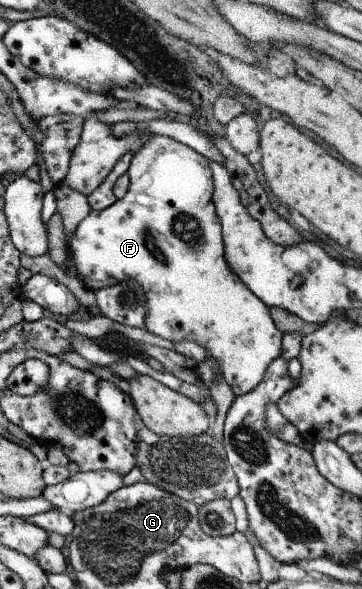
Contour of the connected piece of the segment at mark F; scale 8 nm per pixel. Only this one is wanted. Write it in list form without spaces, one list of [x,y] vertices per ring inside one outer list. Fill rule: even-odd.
[[[151,135],[144,142],[144,145],[141,145],[140,149],[137,149],[132,154],[126,173],[129,183],[125,195],[103,210],[96,211],[90,209],[89,214],[81,219],[81,222],[77,224],[77,228],[73,231],[73,234],[70,234],[69,238],[67,238],[68,250],[77,272],[80,274],[80,281],[85,288],[89,288],[89,290],[94,292],[111,286],[123,280],[125,277],[131,277],[141,285],[145,293],[145,330],[151,332],[151,334],[165,338],[165,340],[170,340],[172,343],[181,341],[196,342],[199,346],[204,348],[207,356],[216,362],[221,376],[230,386],[234,395],[242,395],[253,390],[253,388],[261,382],[261,378],[263,378],[265,369],[269,366],[269,363],[280,355],[280,340],[282,339],[282,334],[273,324],[266,304],[262,303],[256,296],[253,296],[253,293],[239,280],[239,277],[226,263],[222,243],[222,232],[220,231],[218,216],[215,214],[212,201],[213,183],[209,160],[197,154],[191,147],[185,146],[172,138],[166,137],[165,135]]]

